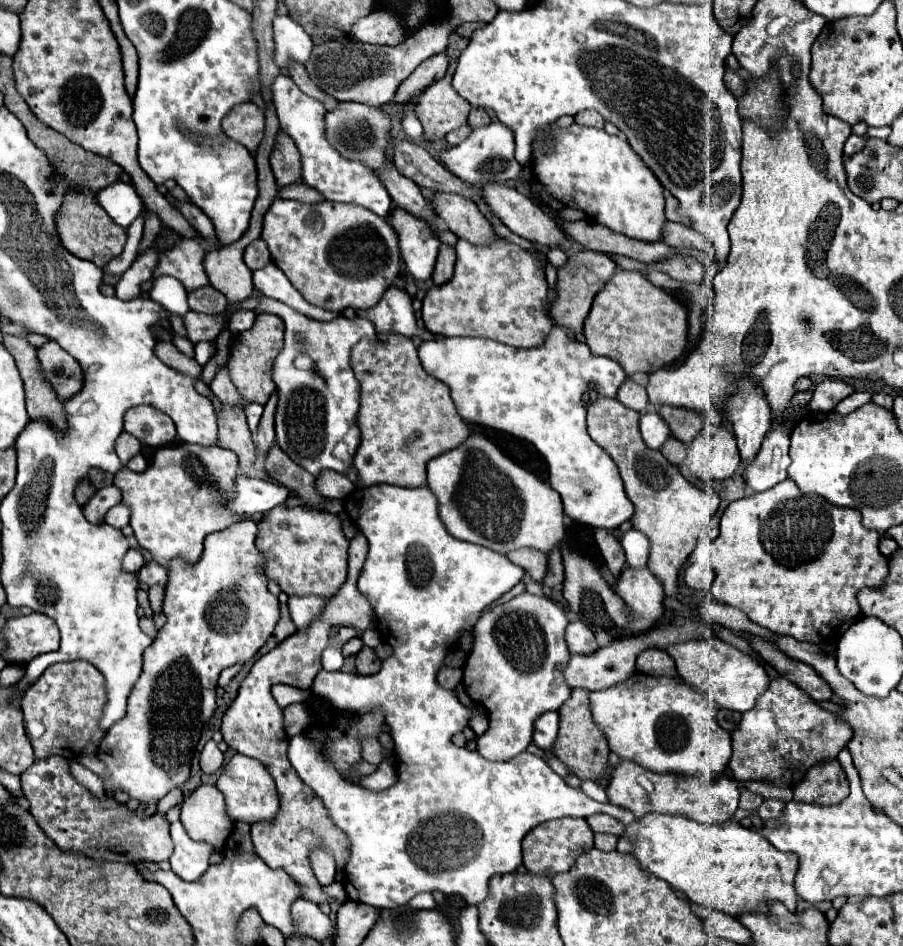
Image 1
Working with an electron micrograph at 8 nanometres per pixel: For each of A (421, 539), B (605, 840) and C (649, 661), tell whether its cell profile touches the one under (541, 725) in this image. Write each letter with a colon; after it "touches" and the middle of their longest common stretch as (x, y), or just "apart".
A: touches (539, 747)
B: apart
C: apart

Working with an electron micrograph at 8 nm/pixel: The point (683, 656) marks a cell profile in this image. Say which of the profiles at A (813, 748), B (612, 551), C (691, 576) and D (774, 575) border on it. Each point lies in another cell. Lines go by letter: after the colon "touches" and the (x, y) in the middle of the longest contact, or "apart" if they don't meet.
A: touches (756, 698)
B: apart
C: apart
D: apart

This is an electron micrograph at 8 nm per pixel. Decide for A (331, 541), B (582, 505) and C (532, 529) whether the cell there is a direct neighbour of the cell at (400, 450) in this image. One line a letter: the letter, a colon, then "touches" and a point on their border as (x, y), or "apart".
A: apart
B: touches (441, 381)
C: touches (442, 453)

